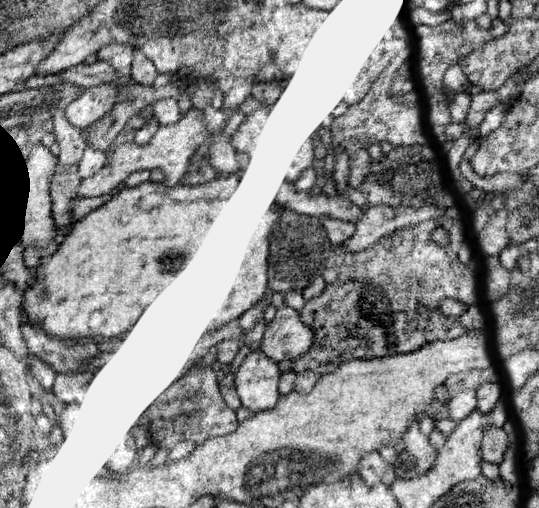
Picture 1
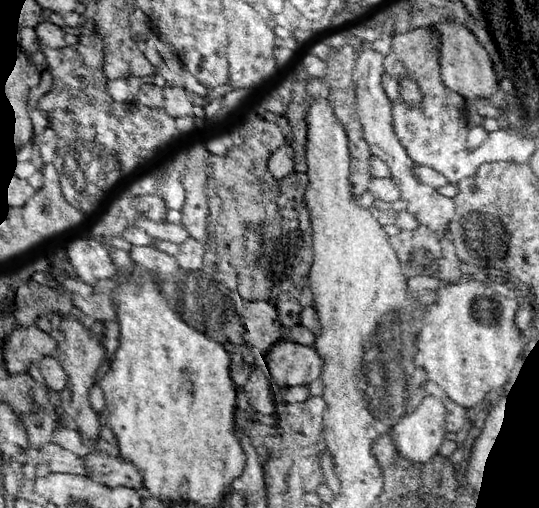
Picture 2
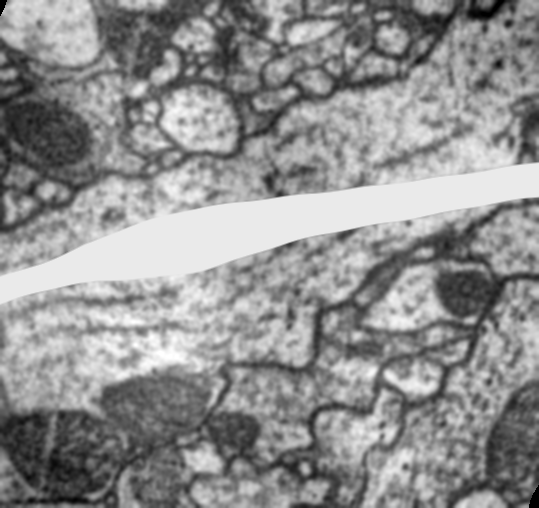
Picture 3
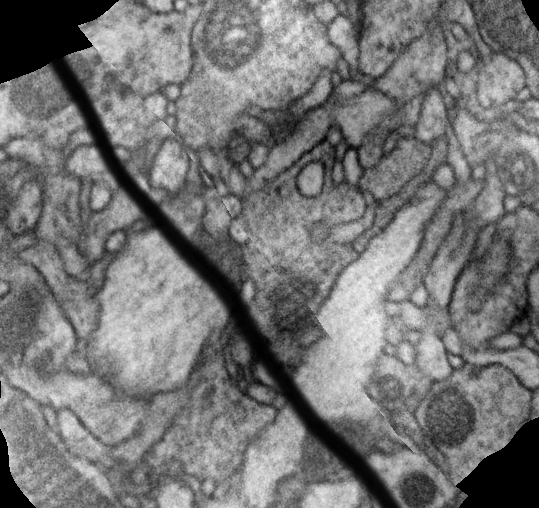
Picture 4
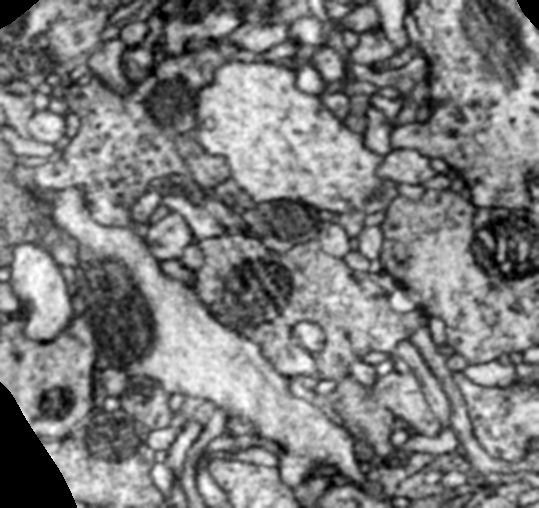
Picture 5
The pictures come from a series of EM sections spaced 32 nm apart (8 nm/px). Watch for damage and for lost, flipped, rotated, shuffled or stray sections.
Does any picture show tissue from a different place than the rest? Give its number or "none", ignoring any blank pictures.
3

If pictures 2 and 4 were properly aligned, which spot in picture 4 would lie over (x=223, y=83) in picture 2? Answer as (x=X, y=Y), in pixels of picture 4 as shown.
(x=373, y=76)

